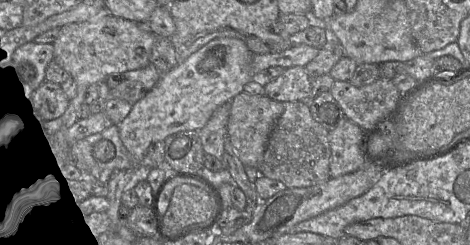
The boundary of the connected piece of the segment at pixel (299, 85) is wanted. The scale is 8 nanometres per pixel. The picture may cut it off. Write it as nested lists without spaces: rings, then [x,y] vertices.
[[[305,67],[284,69],[281,75],[264,84],[264,94],[279,102],[306,100],[311,92],[311,78]]]

